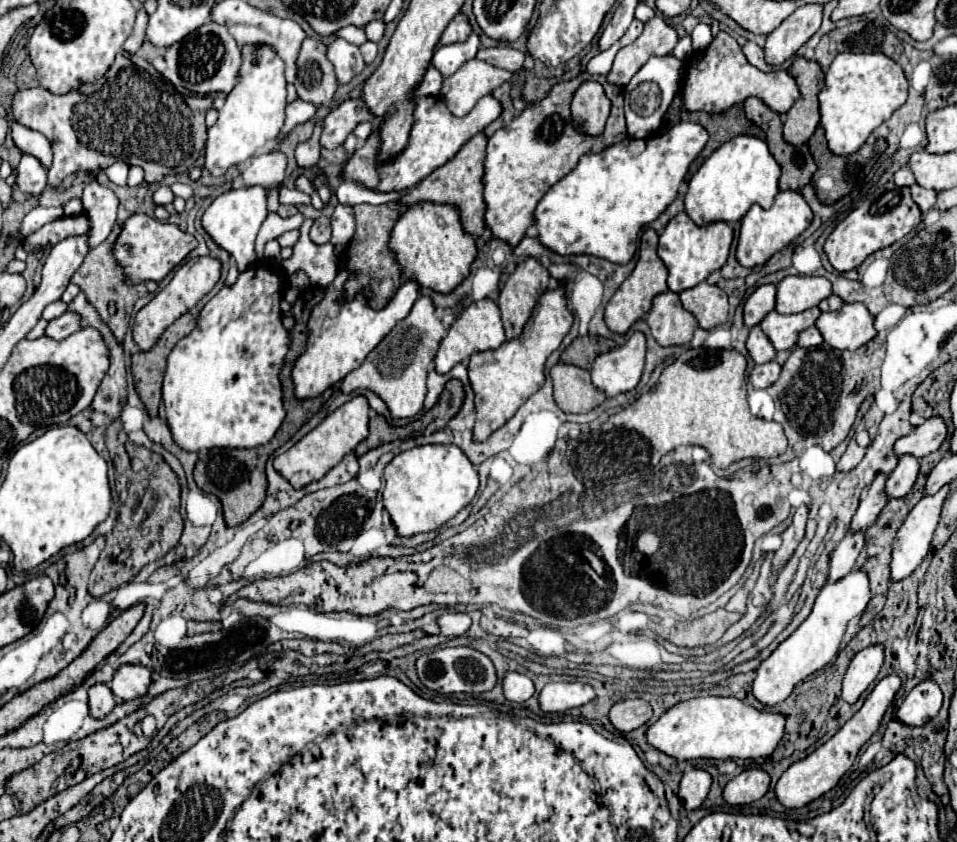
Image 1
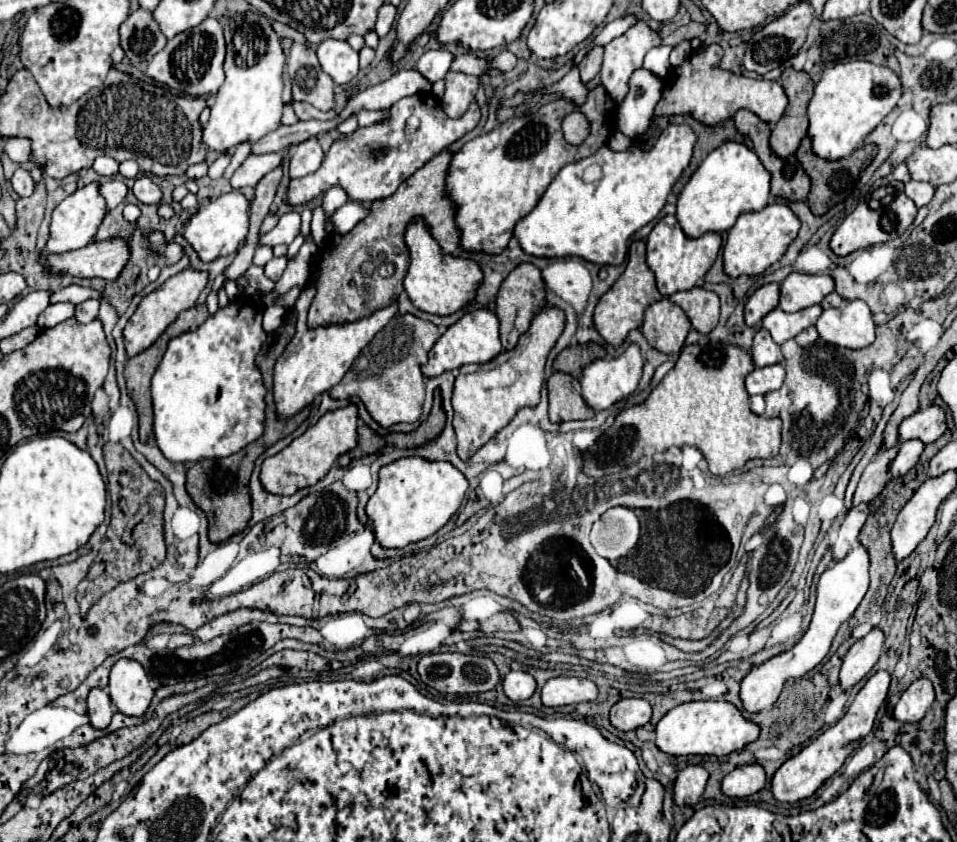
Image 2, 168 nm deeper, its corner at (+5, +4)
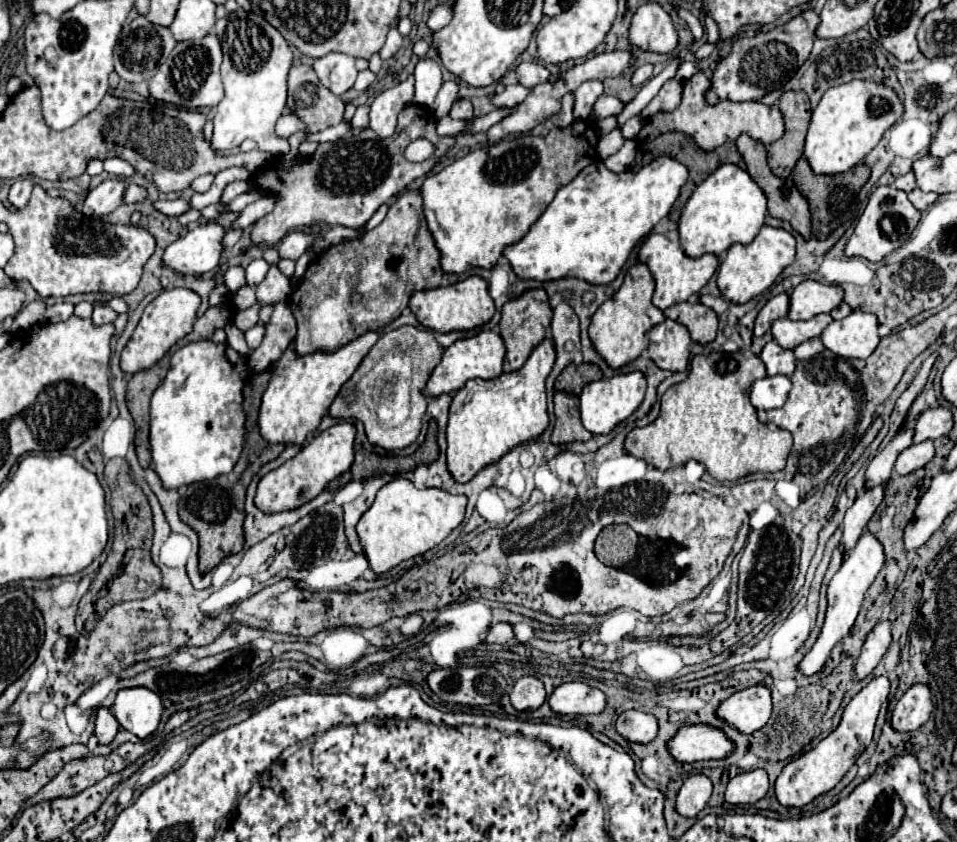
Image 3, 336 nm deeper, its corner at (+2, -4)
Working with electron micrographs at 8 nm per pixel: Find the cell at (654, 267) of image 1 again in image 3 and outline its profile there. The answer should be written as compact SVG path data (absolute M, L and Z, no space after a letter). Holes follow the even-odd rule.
M636 263L628 269L624 283L614 293L614 297L604 301L594 313L588 333L596 351L606 359L606 363L612 369L618 369L628 361L640 357L640 353L648 347L648 339L646 339L648 329L652 329L654 325L666 319L664 311L652 305L652 293L654 293L654 279L648 267L644 263Z

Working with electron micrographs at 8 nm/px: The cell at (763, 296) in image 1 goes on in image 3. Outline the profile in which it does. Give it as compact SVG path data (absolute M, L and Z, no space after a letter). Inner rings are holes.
M780 293L776 297L772 297L764 307L762 311L758 313L756 317L756 323L754 323L754 335L756 337L762 337L776 319L780 317L786 317L788 313L788 295L786 293Z

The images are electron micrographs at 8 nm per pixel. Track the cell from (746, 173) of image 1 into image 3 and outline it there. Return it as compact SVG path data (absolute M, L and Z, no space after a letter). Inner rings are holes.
M724 163L694 189L684 205L678 223L682 249L688 257L700 257L704 253L722 255L734 243L750 243L764 225L766 213L766 195L748 171L734 163Z

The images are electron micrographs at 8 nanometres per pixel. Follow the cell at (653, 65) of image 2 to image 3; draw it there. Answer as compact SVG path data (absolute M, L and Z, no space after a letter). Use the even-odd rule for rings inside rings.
M648 63L648 65L642 65L642 67L638 67L638 69L634 71L634 75L632 75L632 85L644 85L650 77L652 77L652 65L650 65L650 63Z

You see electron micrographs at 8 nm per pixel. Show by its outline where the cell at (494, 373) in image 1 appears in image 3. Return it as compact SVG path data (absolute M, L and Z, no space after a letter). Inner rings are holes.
M544 339L526 359L526 363L512 373L502 373L496 379L472 379L456 395L448 417L448 469L458 483L470 481L484 465L498 461L504 453L522 441L536 439L548 425L546 389L544 381L556 361L556 347Z

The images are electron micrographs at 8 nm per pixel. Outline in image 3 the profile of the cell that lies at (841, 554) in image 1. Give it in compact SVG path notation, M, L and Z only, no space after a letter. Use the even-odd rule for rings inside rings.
M874 487L874 489L866 489L864 493L860 493L854 501L854 505L846 511L844 517L844 533L842 533L842 547L844 551L850 551L860 535L866 531L866 525L870 521L870 517L874 515L876 507L880 505L884 497L884 487Z

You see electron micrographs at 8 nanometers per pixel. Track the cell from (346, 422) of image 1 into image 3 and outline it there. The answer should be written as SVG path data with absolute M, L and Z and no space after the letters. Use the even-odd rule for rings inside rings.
M350 421L336 423L330 429L318 433L306 447L298 451L298 455L294 455L290 461L286 461L284 465L260 479L258 493L254 499L256 507L264 513L278 513L298 509L300 505L318 497L332 479L350 469L354 461L354 437L356 427Z

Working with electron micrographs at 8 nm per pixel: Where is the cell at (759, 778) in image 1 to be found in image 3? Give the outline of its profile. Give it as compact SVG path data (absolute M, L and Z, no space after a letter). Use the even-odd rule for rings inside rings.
M754 769L748 773L740 773L730 779L726 787L726 801L732 805L748 805L760 801L768 791L768 775L764 769Z

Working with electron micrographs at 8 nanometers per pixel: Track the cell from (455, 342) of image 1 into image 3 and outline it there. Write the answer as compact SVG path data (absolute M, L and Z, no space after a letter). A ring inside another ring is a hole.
M482 329L472 337L464 337L454 341L442 355L442 361L436 365L436 369L432 371L424 395L432 395L438 397L442 393L452 393L464 387L464 383L468 379L494 379L502 373L502 363L504 363L504 355L506 355L506 347L502 337L492 331L492 329Z

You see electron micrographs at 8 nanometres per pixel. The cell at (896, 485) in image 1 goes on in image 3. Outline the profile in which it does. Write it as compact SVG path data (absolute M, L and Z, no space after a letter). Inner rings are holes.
M922 441L918 445L912 445L912 447L904 449L900 453L894 469L900 475L908 475L908 473L924 467L932 457L934 457L934 443L932 441Z

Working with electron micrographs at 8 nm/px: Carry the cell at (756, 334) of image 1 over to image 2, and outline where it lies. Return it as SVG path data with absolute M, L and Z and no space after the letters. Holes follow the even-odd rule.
M759 329L759 333L755 335L753 341L753 363L755 367L767 367L767 365L775 365L775 363L783 363L785 357L781 353L781 347L771 339L767 329Z

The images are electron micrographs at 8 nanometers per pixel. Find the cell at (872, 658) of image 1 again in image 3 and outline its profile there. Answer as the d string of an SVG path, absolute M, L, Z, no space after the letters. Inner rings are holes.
M880 621L866 637L862 653L854 665L854 677L866 679L874 671L874 667L882 661L888 645L890 645L890 623Z

